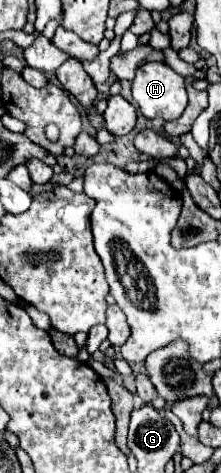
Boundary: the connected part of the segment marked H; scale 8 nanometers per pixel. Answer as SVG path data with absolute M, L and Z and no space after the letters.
M147 62L143 64L143 68L137 70L137 76L133 80L133 98L139 104L139 110L145 118L161 116L163 120L175 120L187 108L185 78L163 62Z

